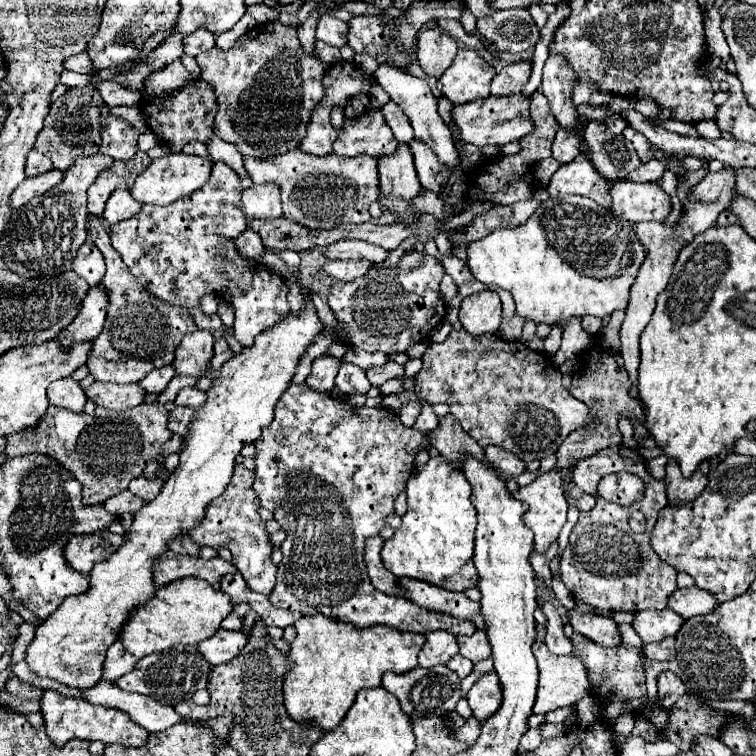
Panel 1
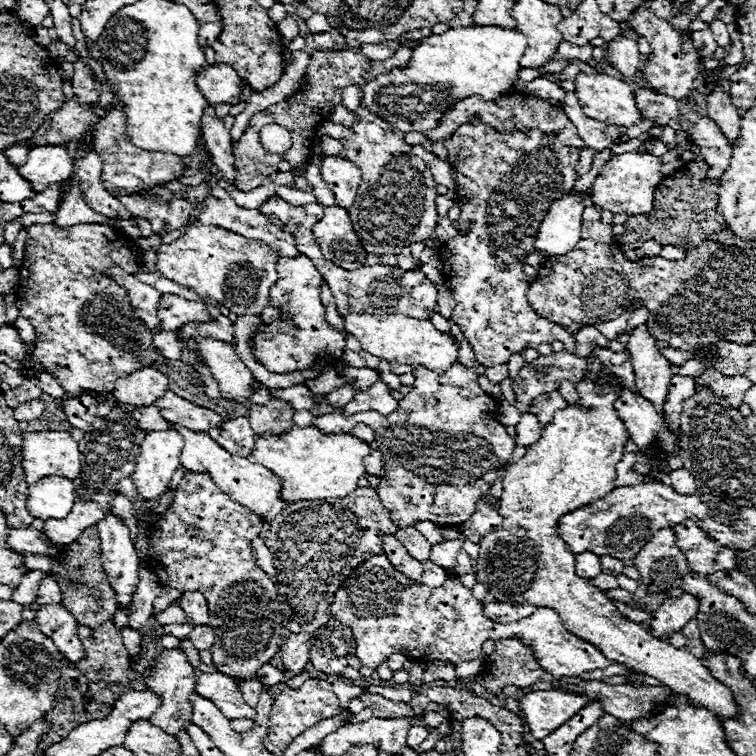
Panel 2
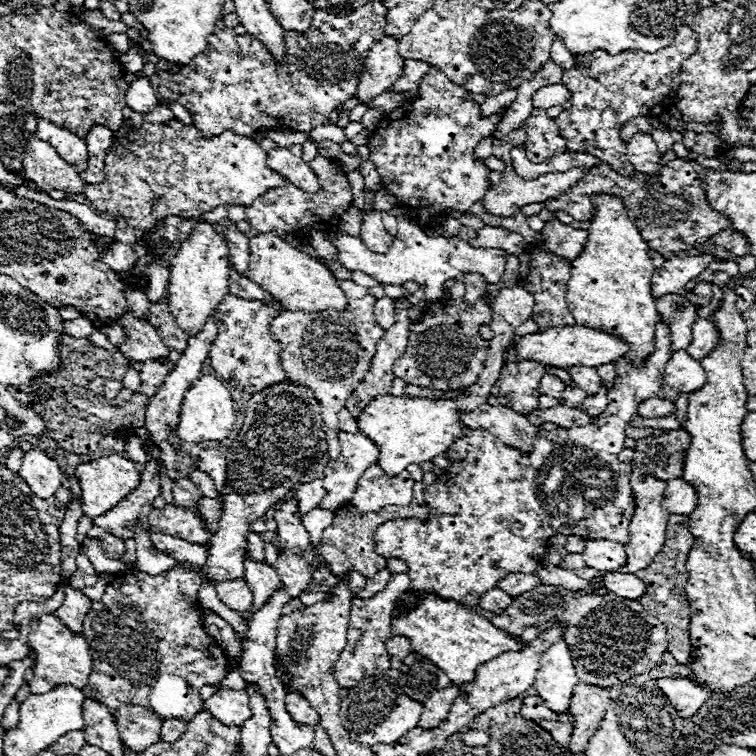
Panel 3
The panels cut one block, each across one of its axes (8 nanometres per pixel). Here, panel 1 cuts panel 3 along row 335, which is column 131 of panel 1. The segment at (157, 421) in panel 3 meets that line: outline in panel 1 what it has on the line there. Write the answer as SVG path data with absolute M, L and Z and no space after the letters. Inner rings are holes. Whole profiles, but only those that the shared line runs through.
M116 190L108 198L102 216L108 224L116 224L120 220L126 220L126 218L134 216L136 212L140 212L140 208L142 208L142 204L136 204L136 200L132 200L128 190Z

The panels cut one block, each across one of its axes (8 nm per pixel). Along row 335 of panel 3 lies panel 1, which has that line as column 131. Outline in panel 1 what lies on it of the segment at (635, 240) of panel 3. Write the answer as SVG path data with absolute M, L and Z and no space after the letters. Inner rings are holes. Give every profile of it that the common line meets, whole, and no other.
M182 578L166 586L158 586L154 596L140 608L136 608L126 624L122 624L118 640L136 658L144 658L152 652L162 652L178 644L198 644L210 638L220 622L232 612L232 600L224 592L216 592L200 578Z

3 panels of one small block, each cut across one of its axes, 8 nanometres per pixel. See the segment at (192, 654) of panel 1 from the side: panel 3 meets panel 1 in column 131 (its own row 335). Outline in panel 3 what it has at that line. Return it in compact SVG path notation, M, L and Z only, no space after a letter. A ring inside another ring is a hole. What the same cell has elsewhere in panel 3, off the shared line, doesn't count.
M672 294L656 300L656 308L658 314L670 324L672 352L686 350L692 342L692 324L698 318L698 314L694 312L694 304L680 294Z

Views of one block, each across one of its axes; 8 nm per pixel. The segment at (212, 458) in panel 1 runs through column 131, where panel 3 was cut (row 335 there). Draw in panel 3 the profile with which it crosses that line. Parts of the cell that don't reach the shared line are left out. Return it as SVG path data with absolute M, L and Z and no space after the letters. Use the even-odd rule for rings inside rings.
M556 326L548 328L544 332L528 334L524 338L514 340L514 348L518 352L520 360L536 360L540 364L552 364L558 368L568 366L604 366L610 362L616 362L620 356L628 354L628 344L612 334L606 334L602 330L586 328L586 326Z

